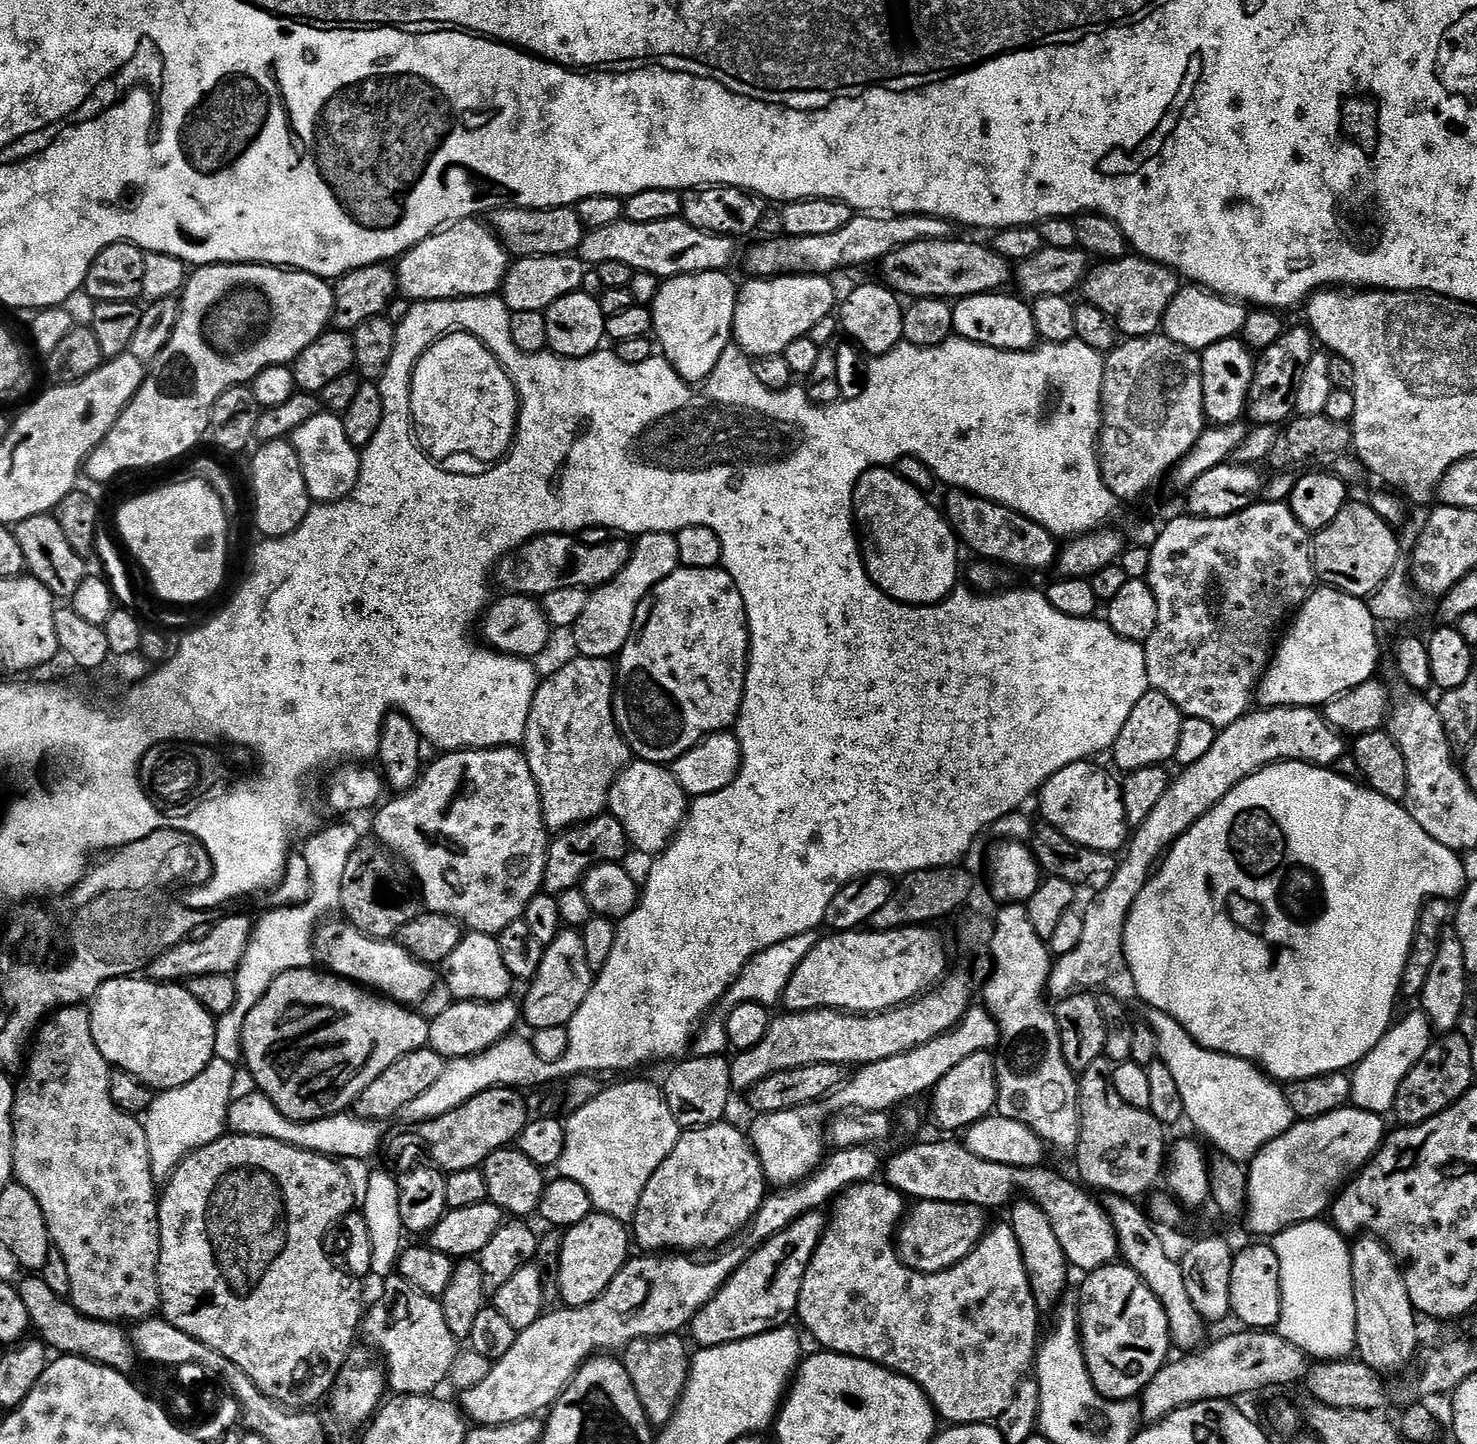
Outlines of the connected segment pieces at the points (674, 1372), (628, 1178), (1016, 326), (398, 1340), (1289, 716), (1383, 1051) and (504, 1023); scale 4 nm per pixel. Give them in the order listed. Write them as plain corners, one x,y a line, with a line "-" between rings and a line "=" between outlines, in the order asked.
679,1335
662,1336
646,1340
636,1340
622,1352
622,1363
634,1390
642,1402
642,1410
653,1425
660,1426
672,1415
676,1401
684,1390
684,1381
688,1379
690,1363
689,1345
680,1341
=
628,1080
613,1088
605,1087
593,1100
586,1102
586,1106
575,1109
571,1115
564,1124
566,1146
558,1165
559,1175
565,1180
578,1182
578,1186
590,1194
595,1211
605,1212
615,1220
631,1221
638,1210
642,1190
646,1190
646,1182
650,1182
654,1170
666,1162
682,1135
679,1122
674,1114
670,1114
670,1106
664,1101
663,1091
648,1080
=
987,292
981,296
957,299
952,309
953,333
961,340
969,340
1003,352
1026,352
1029,348
1037,347
1038,337
1031,303
1025,302
1019,295
1004,295
1000,292
=
399,1278
389,1279
385,1284
388,1285
385,1286
380,1301
369,1312
367,1309
366,1315
363,1317
363,1335
364,1332
368,1335
367,1343
373,1349
381,1348
384,1351
384,1360
388,1363
386,1380
393,1393
401,1396
426,1396
435,1393
436,1387
447,1381
450,1366
454,1366
454,1358
458,1351
456,1335
452,1333
450,1326
446,1326
444,1311
437,1297
417,1292
412,1285
=
1260,708
1249,711
1247,716
1238,718
1238,722
1219,729
1214,746
1210,746
1210,751
1203,758
1198,758
1198,762
1183,769
1177,780
1175,777
1169,783
1166,794
1162,794
1162,798
1158,801
1158,806
1150,810
1150,818
1146,818
1146,822
1142,822
1140,827
1131,833
1126,844
1126,851
1123,853
1124,860
1122,856
1117,863
1116,873
1113,874
1111,882
1093,895
1096,897
1089,902
1088,909
1083,909
1084,921
1074,950
1070,950
1070,954
1059,957
1053,963
1046,987
1047,995
1063,998
1084,994
1101,987
1099,984
1107,978
1108,971
1116,963
1118,965
1121,963
1124,951
1124,923
1128,921
1128,911
1132,909
1138,894
1153,875
1158,861
1189,828
1194,827
1218,802
1222,802
1222,798
1226,798
1226,794
1230,794
1230,790
1234,790
1238,782
1242,782
1248,776
1253,776
1262,768
1267,768
1269,764
1279,764
1289,760
1297,760
1299,764
1315,764
1318,768
1327,768
1346,753
1344,740
1345,737
1341,733
1330,727
1323,711
1316,708
=
1412,1012
1391,1025
1378,1046
1371,1051
1370,1055
1356,1065
1351,1073
1352,1099
1351,1103
1357,1108
1367,1112
1391,1113
1398,1086
1406,1078
1409,1070
1421,1060
1432,1041
1430,1026
1425,1016
1420,1012
=
515,999
495,1000
492,1004
479,1004
473,1000
453,1002
442,1014
431,1017
428,1026
428,1047
439,1056
461,1060
464,1056
476,1056
499,1040
506,1040
517,1031
516,1023
522,1020
522,1008

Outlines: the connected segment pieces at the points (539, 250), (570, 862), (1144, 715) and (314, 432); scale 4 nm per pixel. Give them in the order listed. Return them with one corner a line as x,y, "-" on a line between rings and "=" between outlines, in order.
575,207
567,208
498,208
491,213
490,227
513,257
567,256
575,253
584,240
586,229
=
601,814
585,824
577,824
576,827
559,833
549,843
543,891
549,896
557,897
566,890
581,887
584,876
592,869
593,864
614,864
623,861
627,852
630,852
628,835
615,816
=
1150,690
1142,698
1138,698
1138,706
1130,710
1130,718
1126,718
1126,726
1122,726
1122,734
1118,734
1116,743
1110,749
1110,756
1116,759
1121,773
1137,772
1143,768
1155,768
1167,765
1178,750
1178,734
1182,734
1184,713
1166,698
1166,694
=
321,411
320,415
310,418
310,422
302,422
302,426
292,432
290,442
298,454
308,495
313,501
333,504
352,494
360,477
362,456
361,453
356,453
359,452
357,445
350,442
344,429
344,421
339,415

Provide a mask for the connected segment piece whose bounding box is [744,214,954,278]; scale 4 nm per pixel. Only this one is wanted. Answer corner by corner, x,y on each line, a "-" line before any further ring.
856,214
853,215
842,230
834,230
834,234
818,234
818,238
798,238
781,235
780,240
768,240
765,244
756,244
748,252
744,264
748,267
748,276
752,278
771,278
781,274
832,274
835,268
856,268
859,264
872,264
884,259
894,250
902,246
910,246
914,242
927,240
946,240
953,235
951,223
937,216
894,216
891,214

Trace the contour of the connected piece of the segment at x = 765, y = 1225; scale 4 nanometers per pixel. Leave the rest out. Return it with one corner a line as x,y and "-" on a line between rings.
842,1148
833,1151
812,1175
790,1188
773,1191
773,1196
771,1193
760,1205
760,1209
756,1211
756,1218
750,1225
753,1240
751,1243
756,1246
763,1244
775,1232
781,1232
792,1225
798,1217
823,1209
825,1207
823,1204
827,1200
829,1202
835,1201
840,1193
852,1185
871,1181
875,1177
872,1175
875,1172
877,1175
882,1168
882,1160
879,1160
874,1153
872,1148

